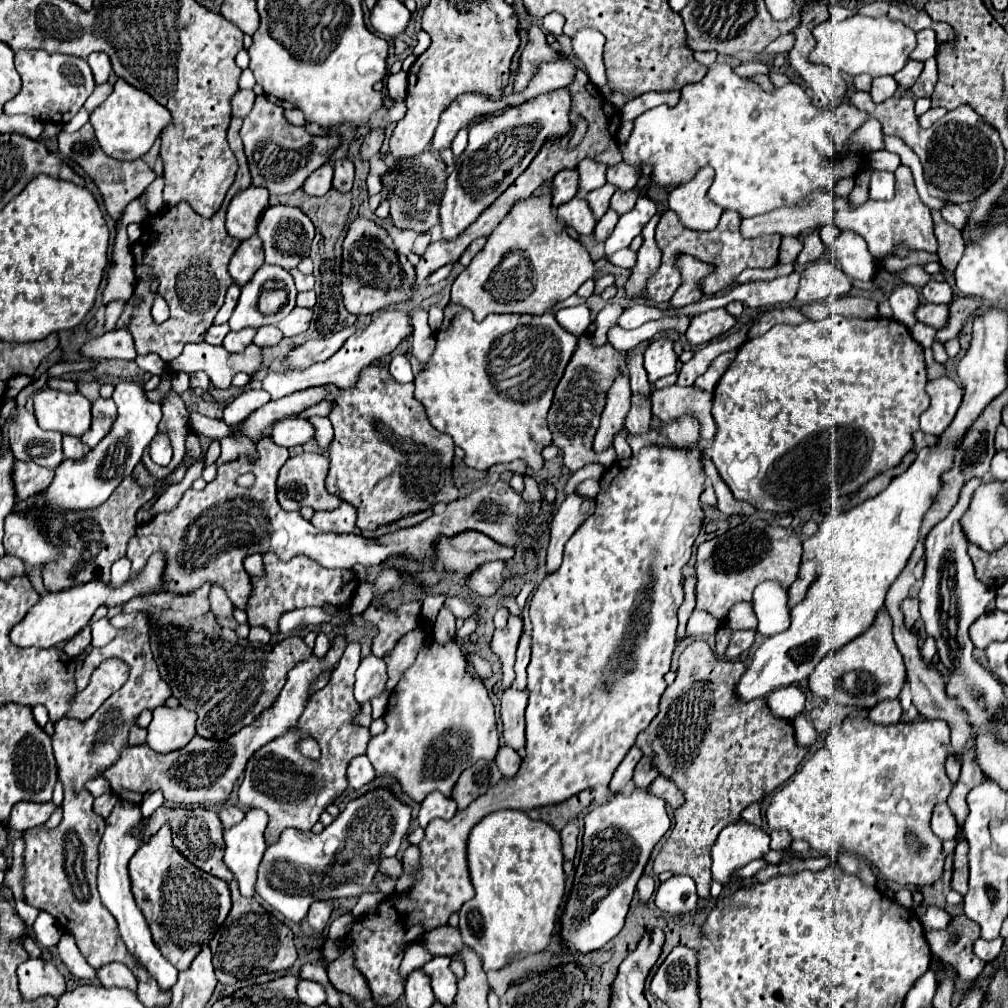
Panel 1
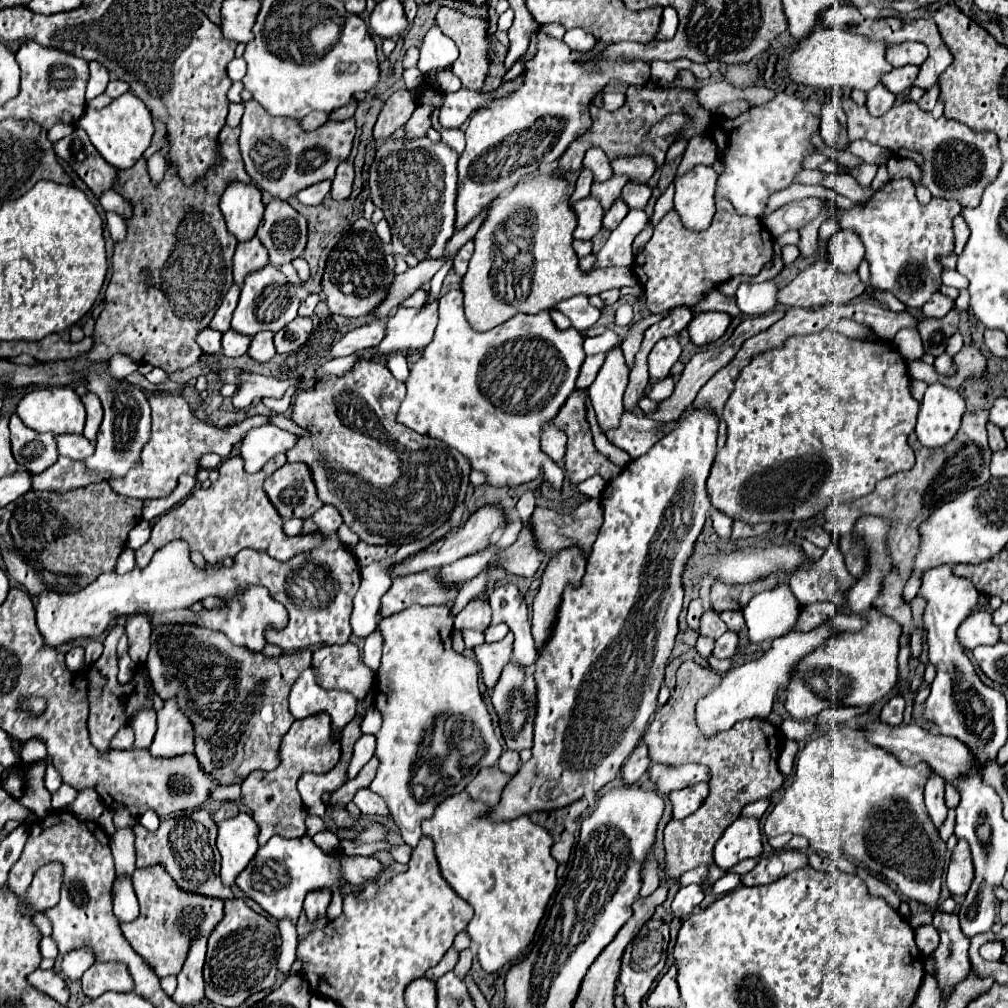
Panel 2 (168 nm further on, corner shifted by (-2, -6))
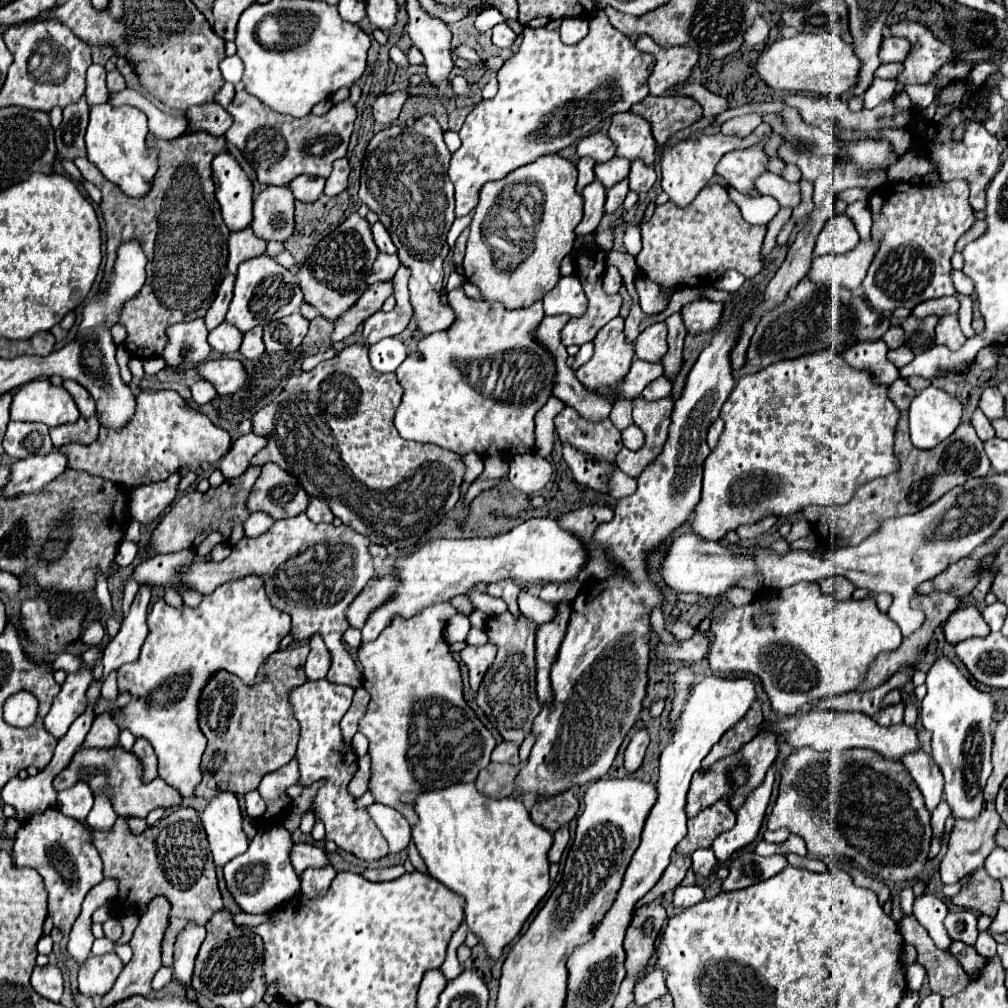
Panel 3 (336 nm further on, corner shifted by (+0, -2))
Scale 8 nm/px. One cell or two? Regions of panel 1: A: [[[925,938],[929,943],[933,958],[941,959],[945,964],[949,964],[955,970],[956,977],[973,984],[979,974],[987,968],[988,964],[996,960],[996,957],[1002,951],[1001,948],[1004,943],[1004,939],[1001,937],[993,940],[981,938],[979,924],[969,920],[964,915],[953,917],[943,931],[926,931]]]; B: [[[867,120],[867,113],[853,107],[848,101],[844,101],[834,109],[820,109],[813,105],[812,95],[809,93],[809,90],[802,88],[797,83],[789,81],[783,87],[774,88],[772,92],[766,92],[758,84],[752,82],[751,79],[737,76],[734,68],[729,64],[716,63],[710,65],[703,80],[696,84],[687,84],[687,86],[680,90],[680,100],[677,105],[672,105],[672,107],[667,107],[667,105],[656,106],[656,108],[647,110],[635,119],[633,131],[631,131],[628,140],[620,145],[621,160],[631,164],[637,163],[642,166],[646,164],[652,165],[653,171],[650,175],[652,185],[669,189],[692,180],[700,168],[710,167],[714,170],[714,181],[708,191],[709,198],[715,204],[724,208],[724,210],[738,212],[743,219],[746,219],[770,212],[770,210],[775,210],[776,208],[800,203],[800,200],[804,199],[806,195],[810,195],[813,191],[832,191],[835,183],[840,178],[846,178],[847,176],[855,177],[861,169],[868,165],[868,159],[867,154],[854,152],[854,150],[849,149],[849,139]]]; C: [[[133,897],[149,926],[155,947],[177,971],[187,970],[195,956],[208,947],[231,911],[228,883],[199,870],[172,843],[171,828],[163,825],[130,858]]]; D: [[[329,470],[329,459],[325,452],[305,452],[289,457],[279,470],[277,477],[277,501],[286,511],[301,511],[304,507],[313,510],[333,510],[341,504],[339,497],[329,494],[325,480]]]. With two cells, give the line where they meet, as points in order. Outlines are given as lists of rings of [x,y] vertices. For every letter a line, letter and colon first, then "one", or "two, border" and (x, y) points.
A: two, border (979, 936), (973, 942), (973, 952), (987, 965)
B: one
C: one
D: one

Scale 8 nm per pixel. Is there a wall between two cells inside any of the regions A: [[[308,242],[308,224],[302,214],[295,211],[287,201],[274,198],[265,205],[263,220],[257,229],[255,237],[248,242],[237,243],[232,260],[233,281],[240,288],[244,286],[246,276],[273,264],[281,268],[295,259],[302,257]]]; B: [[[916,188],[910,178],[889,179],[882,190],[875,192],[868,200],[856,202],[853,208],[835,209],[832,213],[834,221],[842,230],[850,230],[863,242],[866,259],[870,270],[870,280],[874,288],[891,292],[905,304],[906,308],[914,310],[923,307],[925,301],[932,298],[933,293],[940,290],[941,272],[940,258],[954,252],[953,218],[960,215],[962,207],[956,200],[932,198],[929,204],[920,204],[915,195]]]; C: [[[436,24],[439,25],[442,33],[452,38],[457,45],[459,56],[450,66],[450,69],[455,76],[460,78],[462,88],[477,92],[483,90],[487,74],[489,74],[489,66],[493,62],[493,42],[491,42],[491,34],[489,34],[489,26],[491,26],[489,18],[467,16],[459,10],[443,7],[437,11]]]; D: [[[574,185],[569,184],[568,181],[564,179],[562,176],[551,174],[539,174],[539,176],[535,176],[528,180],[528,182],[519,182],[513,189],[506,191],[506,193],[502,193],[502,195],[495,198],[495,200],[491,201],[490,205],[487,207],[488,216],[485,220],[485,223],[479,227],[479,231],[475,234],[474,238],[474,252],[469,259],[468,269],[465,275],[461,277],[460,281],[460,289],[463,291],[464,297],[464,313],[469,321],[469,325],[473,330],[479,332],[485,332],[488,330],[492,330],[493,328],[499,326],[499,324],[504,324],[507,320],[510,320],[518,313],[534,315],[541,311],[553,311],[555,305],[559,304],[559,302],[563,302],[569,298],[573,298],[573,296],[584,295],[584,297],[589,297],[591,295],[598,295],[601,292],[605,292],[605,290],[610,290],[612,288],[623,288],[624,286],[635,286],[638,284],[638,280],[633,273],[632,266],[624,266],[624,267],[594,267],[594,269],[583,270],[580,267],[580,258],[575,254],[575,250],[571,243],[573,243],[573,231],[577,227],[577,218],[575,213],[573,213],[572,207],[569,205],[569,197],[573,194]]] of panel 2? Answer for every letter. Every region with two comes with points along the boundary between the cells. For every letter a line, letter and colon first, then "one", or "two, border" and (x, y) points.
A: two, border (256, 235), (267, 251), (270, 263)
B: one
C: one
D: one

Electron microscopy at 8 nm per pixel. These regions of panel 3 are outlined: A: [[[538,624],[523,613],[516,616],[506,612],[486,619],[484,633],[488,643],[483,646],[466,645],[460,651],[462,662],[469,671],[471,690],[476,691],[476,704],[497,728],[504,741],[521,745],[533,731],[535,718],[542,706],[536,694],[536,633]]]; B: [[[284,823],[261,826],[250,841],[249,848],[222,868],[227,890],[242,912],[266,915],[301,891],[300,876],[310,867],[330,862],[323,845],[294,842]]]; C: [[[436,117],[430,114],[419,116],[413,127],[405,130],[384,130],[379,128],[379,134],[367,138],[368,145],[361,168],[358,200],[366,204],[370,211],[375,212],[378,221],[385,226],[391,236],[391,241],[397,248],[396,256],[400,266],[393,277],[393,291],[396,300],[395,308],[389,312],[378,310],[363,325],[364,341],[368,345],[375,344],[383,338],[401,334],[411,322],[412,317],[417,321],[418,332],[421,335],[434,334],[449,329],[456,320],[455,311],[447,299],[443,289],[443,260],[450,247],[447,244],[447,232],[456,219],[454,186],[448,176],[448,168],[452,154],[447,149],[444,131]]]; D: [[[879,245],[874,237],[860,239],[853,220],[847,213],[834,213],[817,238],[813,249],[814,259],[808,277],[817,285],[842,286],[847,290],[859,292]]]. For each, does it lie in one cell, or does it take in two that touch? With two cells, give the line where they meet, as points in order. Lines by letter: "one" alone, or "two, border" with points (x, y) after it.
A: two, border (488, 643), (494, 647), (495, 655), (486, 667), (476, 690)
B: two, border (294, 844), (290, 848), (288, 855), (290, 865), (299, 877)
C: two, border (400, 265), (408, 271), (407, 288), (409, 291), (409, 303), (414, 316)
D: two, border (860, 239), (854, 246), (842, 253), (823, 254), (814, 257)

